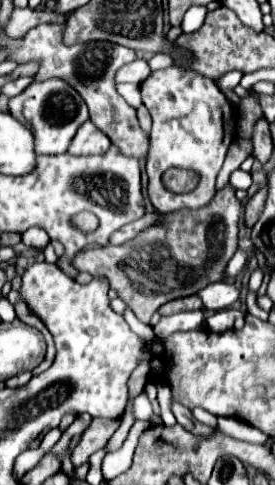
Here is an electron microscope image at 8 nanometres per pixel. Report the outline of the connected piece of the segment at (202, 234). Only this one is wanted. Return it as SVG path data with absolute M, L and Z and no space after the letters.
M226 184L222 190L216 190L214 200L210 200L206 208L198 208L198 210L184 208L182 212L160 214L160 220L156 224L144 228L136 238L120 246L100 246L100 248L82 250L74 258L74 266L80 272L88 272L92 276L104 276L110 282L110 288L114 288L120 294L120 298L128 304L128 308L136 314L136 318L148 324L150 316L162 304L174 298L198 294L208 284L224 280L224 268L238 248L238 224L242 214L242 204L238 202L234 192L236 190L230 184Z

